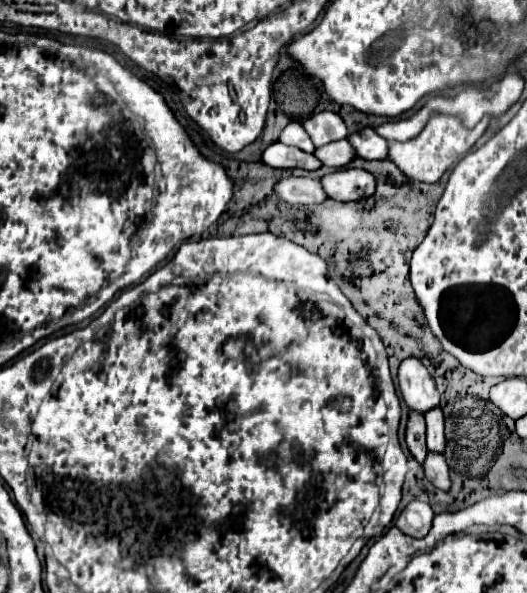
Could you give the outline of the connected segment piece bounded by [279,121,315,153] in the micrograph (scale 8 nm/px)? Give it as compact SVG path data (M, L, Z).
M291 121L291 123L283 129L279 141L281 141L281 143L287 143L287 145L293 145L293 147L299 147L301 151L315 153L313 141L307 137L307 131L303 129L303 125L297 123L297 121Z

